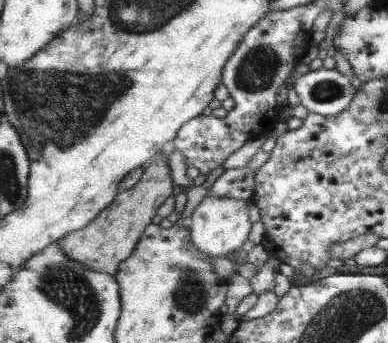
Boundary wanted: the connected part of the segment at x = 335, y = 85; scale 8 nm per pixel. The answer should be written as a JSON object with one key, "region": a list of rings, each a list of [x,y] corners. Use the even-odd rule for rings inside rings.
{"region":[[[334,68],[311,70],[299,77],[294,89],[300,103],[309,111],[321,115],[343,113],[356,98],[355,87],[349,77]]]}

